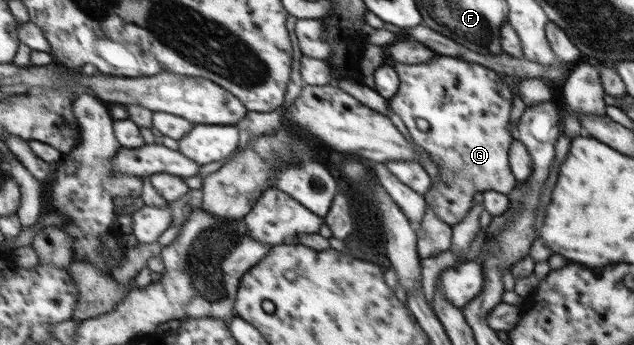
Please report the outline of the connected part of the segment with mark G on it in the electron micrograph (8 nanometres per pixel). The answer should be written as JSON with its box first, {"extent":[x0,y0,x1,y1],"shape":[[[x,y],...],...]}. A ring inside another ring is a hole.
{"extent":[388,54,518,227],"shape":[[[438,54],[428,63],[395,63],[394,68],[400,84],[398,92],[388,100],[388,104],[408,128],[413,142],[431,154],[431,158],[440,166],[438,180],[423,195],[425,204],[432,207],[436,216],[452,227],[462,222],[473,208],[472,199],[476,193],[486,190],[510,193],[517,186],[518,180],[509,165],[509,150],[513,141],[509,122],[513,96],[508,87],[508,78],[477,63]],[[418,120],[426,120],[428,130],[420,130]]]}

